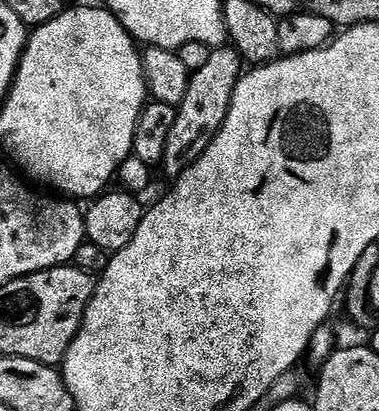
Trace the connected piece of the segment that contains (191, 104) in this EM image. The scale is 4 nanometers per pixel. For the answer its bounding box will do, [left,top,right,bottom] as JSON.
[163,45,242,177]

